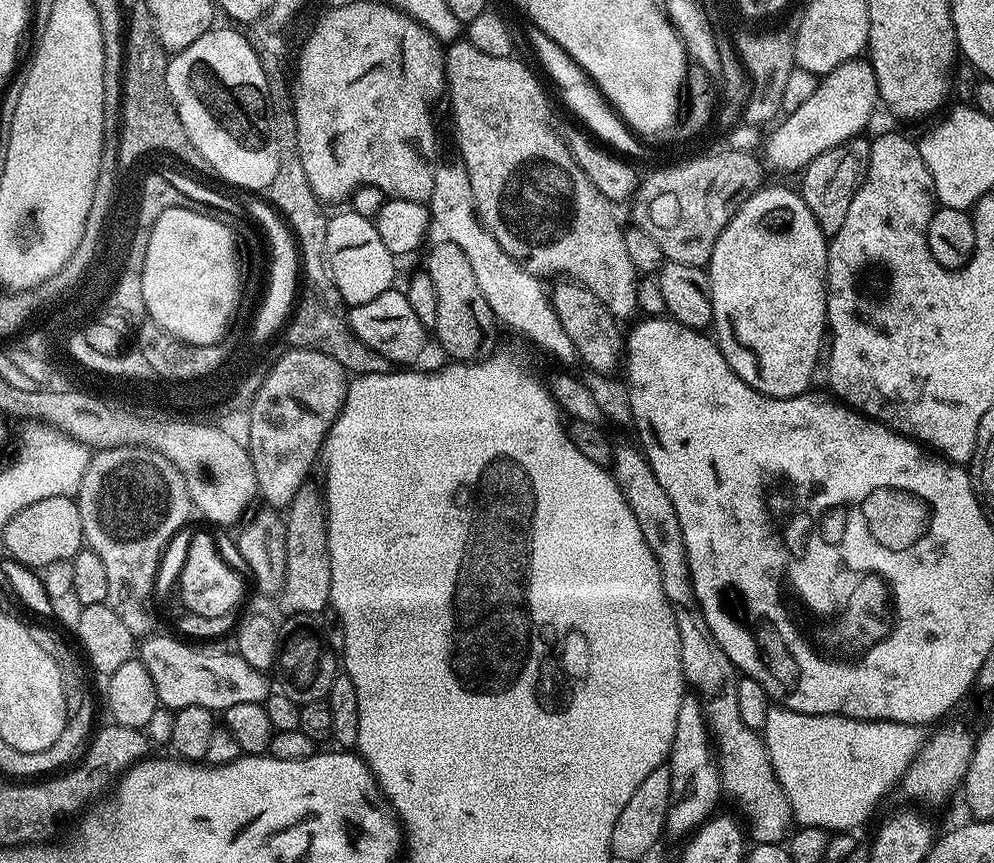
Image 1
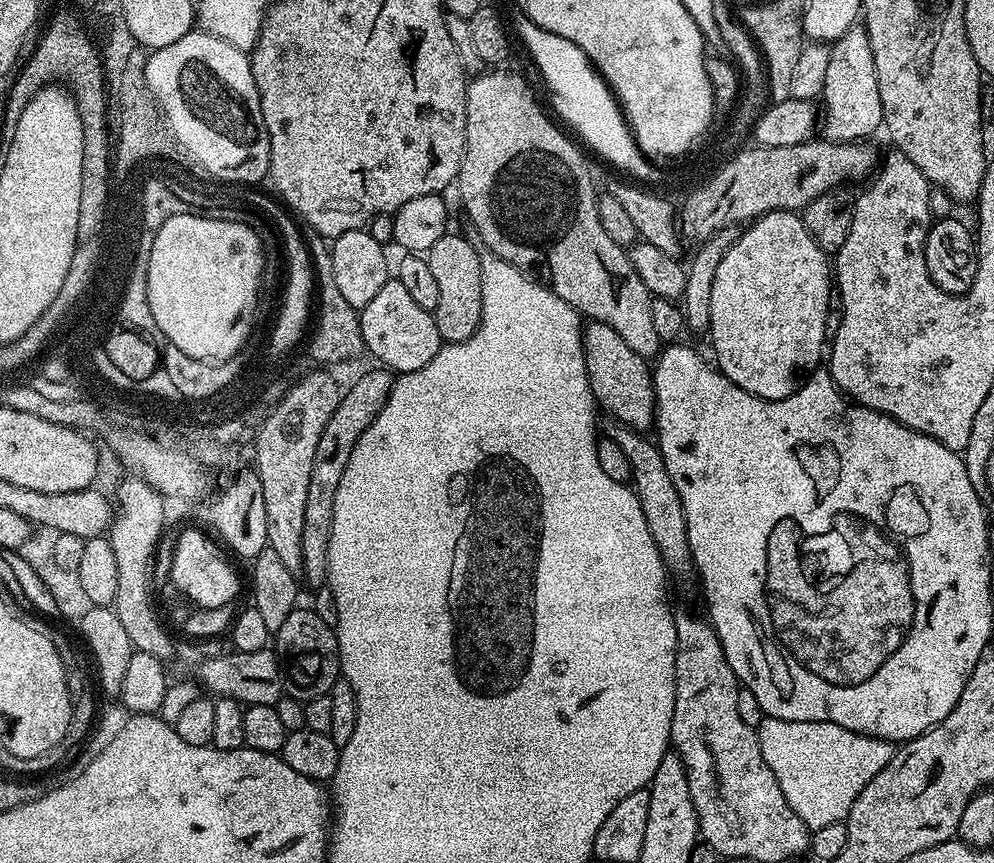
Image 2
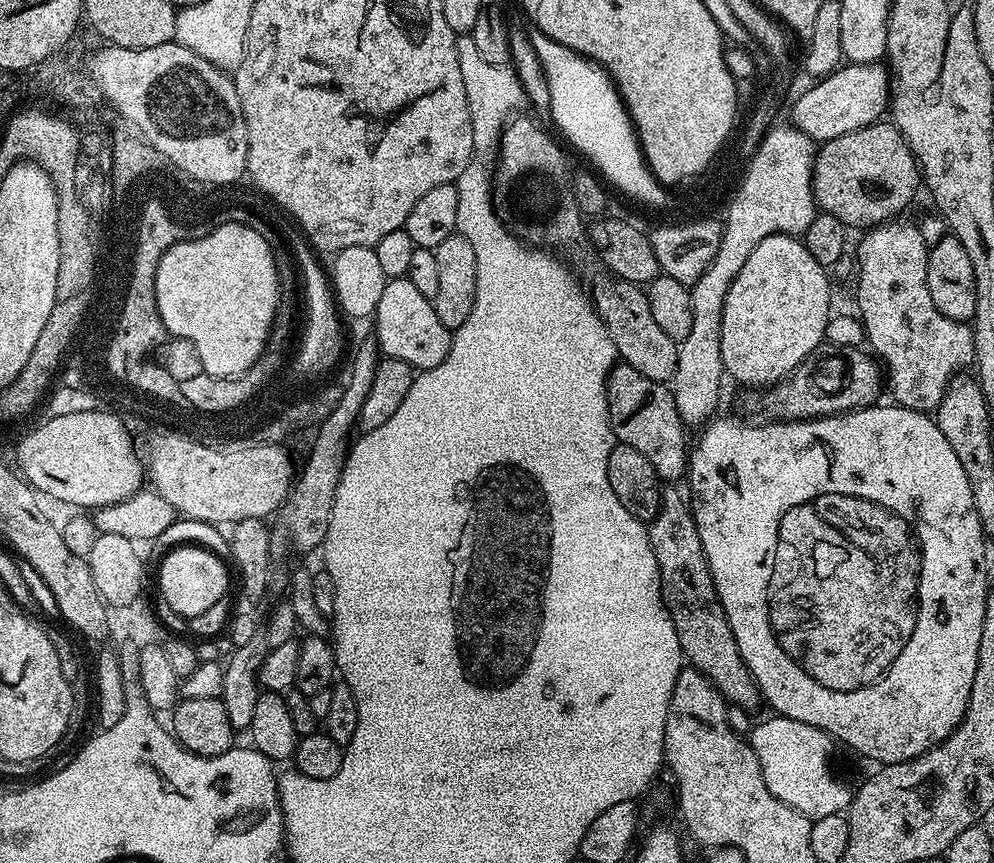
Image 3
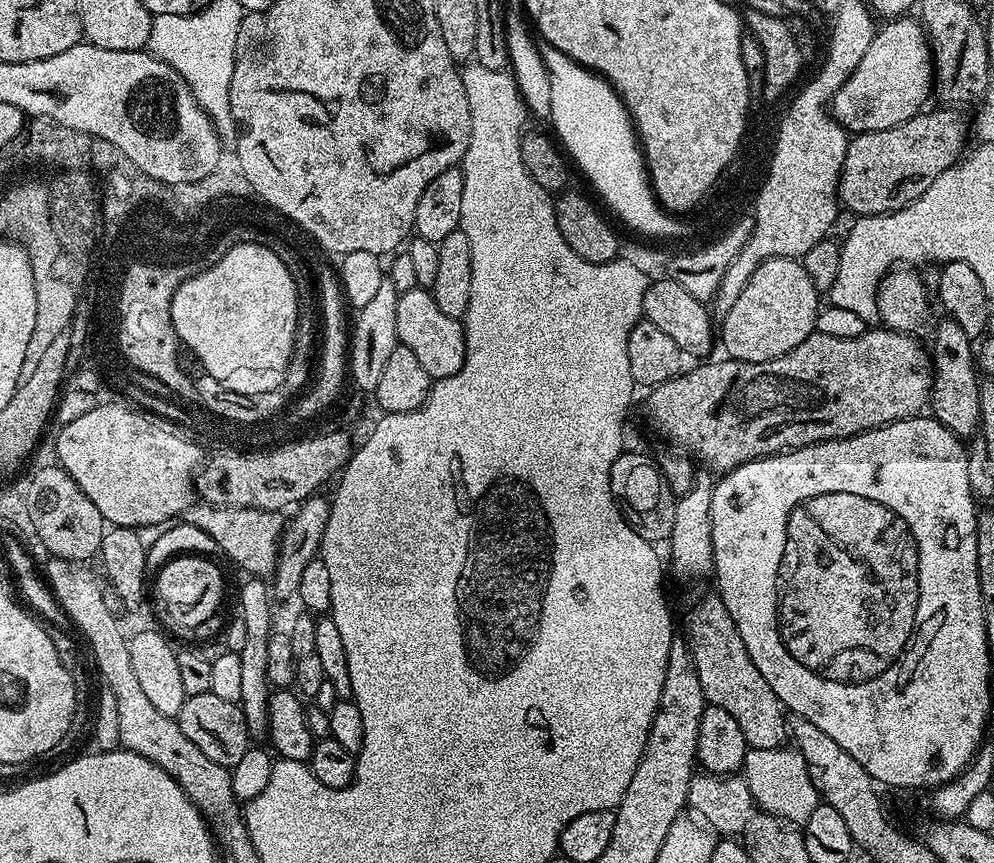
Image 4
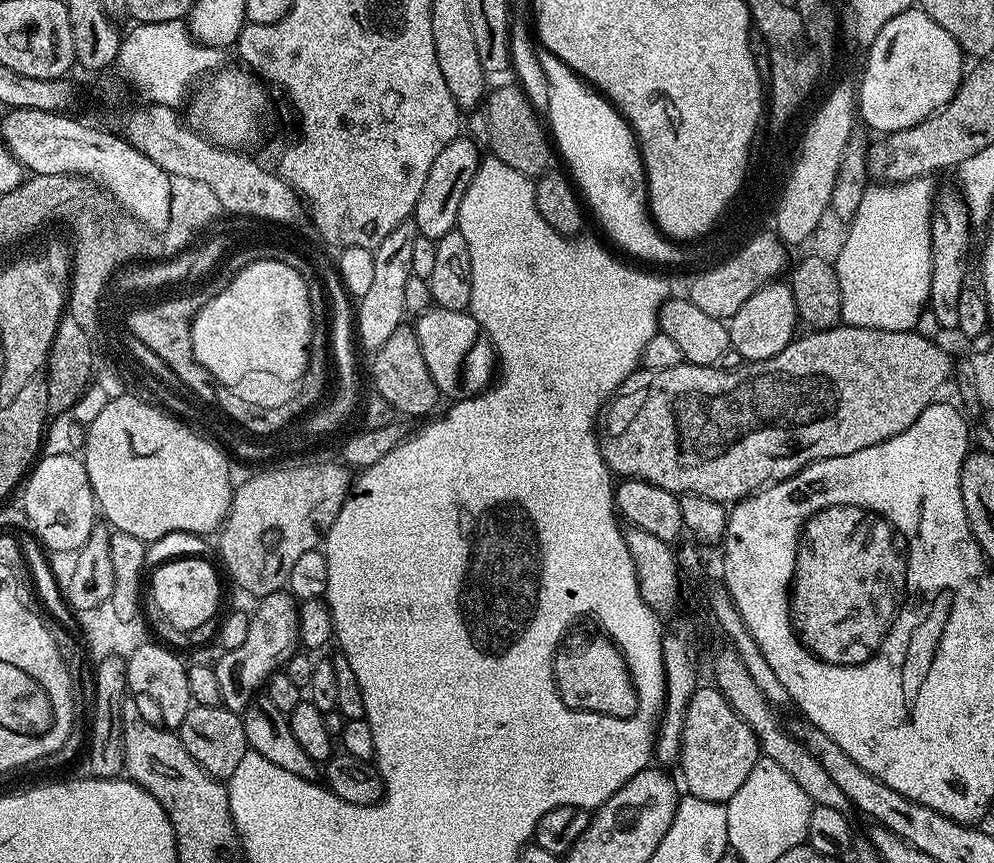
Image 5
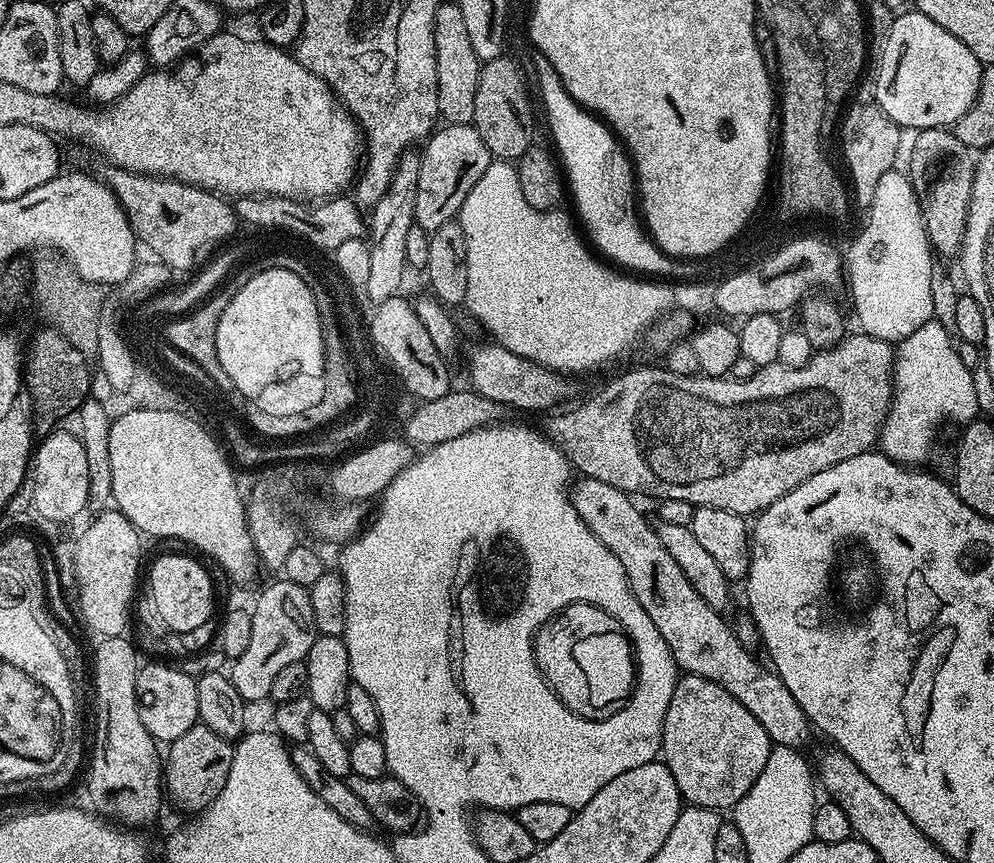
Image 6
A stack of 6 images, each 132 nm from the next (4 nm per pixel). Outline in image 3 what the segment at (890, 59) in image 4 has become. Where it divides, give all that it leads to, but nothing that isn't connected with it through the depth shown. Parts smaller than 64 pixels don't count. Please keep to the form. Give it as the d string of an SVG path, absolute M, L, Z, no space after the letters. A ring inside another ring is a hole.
M883 63L875 64L849 64L830 73L828 76L817 79L813 88L808 88L796 100L792 108L791 123L798 130L802 130L814 142L833 140L842 134L850 134L854 130L862 130L866 126L877 123L880 116L890 108L890 72Z

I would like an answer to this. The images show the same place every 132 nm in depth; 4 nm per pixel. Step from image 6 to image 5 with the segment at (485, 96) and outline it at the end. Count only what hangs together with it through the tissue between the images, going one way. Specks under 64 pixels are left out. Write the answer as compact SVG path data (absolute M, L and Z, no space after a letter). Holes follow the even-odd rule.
M515 83L504 84L487 93L488 102L488 144L491 155L497 156L510 170L518 170L518 174L529 178L541 176L549 171L553 149L546 135L545 125L534 105L529 102L522 88ZM540 120L541 124L540 125ZM544 127L544 128L543 128ZM545 136L545 137L544 137ZM548 144L549 148L548 149ZM552 151L552 152L551 152Z

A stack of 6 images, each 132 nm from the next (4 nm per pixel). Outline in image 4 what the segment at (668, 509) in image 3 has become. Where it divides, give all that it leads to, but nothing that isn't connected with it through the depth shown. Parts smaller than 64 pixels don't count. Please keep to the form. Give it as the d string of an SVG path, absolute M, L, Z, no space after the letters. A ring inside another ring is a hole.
M719 594L702 597L689 610L686 636L705 701L726 710L726 714L738 722L749 748L774 750L785 747L790 733L784 703L774 690L770 690L770 682L762 678L762 670L754 666L754 658L750 658L750 650L746 650L746 642L742 642L742 634L738 634L738 626L734 618L730 618L730 610L726 610Z

